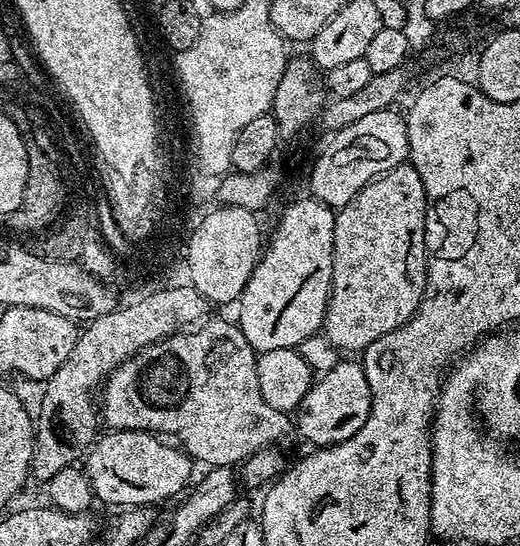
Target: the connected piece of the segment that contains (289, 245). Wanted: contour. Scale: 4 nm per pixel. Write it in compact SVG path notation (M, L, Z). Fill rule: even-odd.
M316 198L297 200L285 208L277 220L273 237L268 237L253 268L247 286L241 292L236 323L243 330L253 351L296 348L308 336L318 335L325 323L325 307L333 273L335 212Z

